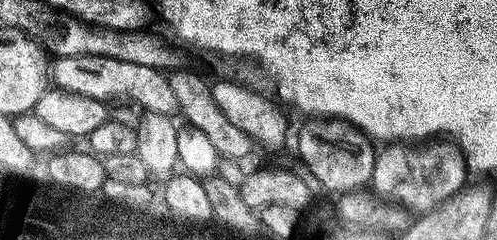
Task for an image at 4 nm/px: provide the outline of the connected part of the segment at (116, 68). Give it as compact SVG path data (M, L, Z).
M77 54L54 58L48 66L48 78L57 89L75 93L76 96L90 96L92 100L100 100L107 104L113 104L114 101L120 102L119 104L133 104L135 107L141 107L146 114L160 113L174 116L179 113L169 77L156 68L144 68L144 64L128 64L128 60L114 60L108 56Z

